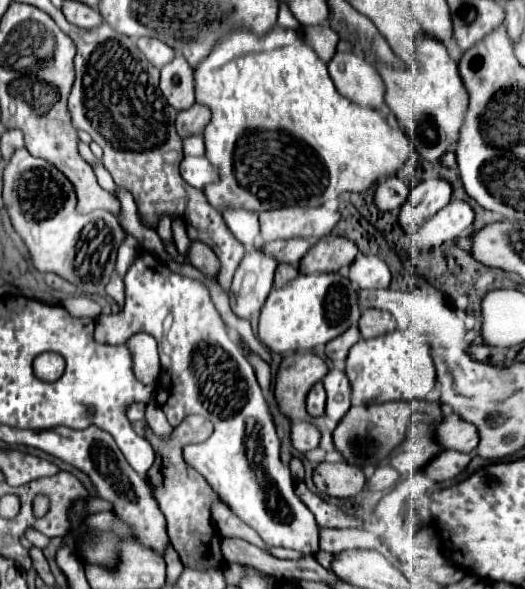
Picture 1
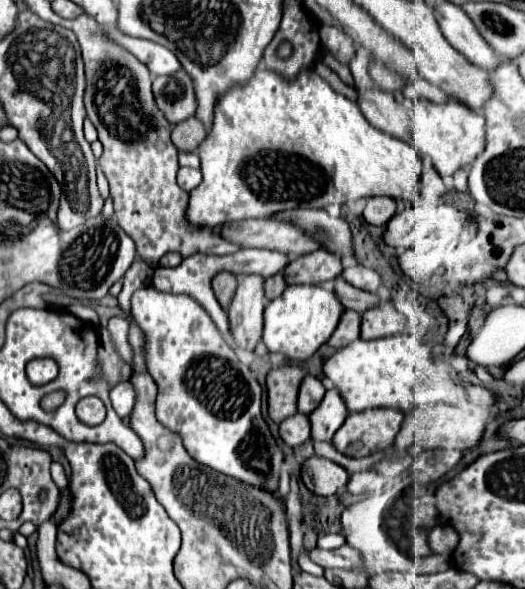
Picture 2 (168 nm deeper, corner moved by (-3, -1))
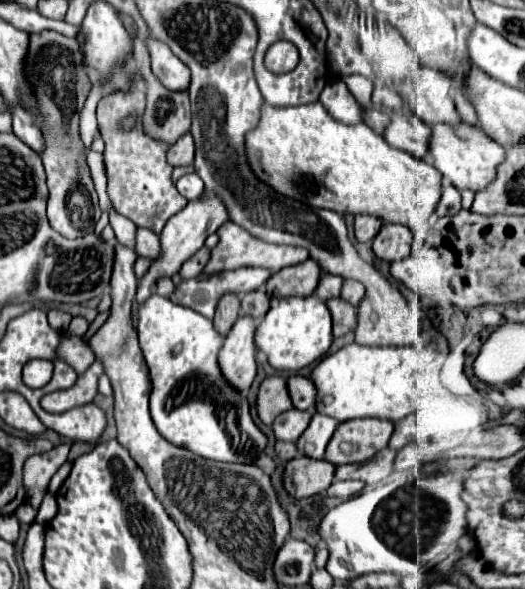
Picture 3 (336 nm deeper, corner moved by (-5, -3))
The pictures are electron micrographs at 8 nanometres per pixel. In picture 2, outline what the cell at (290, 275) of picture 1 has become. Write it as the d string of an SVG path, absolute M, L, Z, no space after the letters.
M277 273L277 275L269 277L269 279L265 279L265 299L271 301L271 299L279 297L285 287L287 287L287 285L285 285L285 279L283 279L281 273Z

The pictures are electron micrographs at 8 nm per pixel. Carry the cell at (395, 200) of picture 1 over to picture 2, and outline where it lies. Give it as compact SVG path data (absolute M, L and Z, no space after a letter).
M371 197L367 199L367 207L363 211L363 219L369 225L385 225L397 209L397 201L389 197Z

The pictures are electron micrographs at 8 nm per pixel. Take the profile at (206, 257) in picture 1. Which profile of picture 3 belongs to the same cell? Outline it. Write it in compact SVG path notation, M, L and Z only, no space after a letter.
M225 293L219 303L217 303L217 311L215 311L215 329L221 333L221 335L227 335L231 325L237 321L239 317L239 309L241 309L241 301L235 293Z

